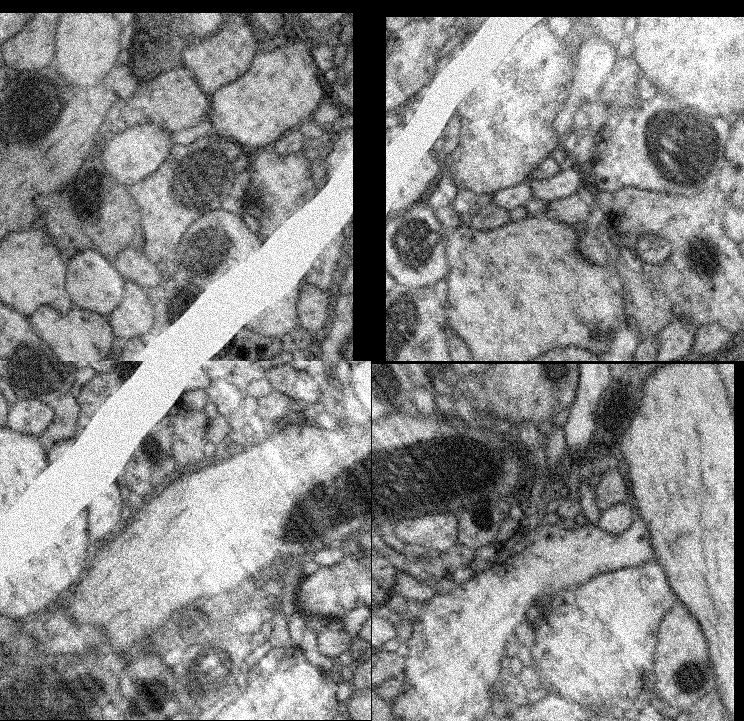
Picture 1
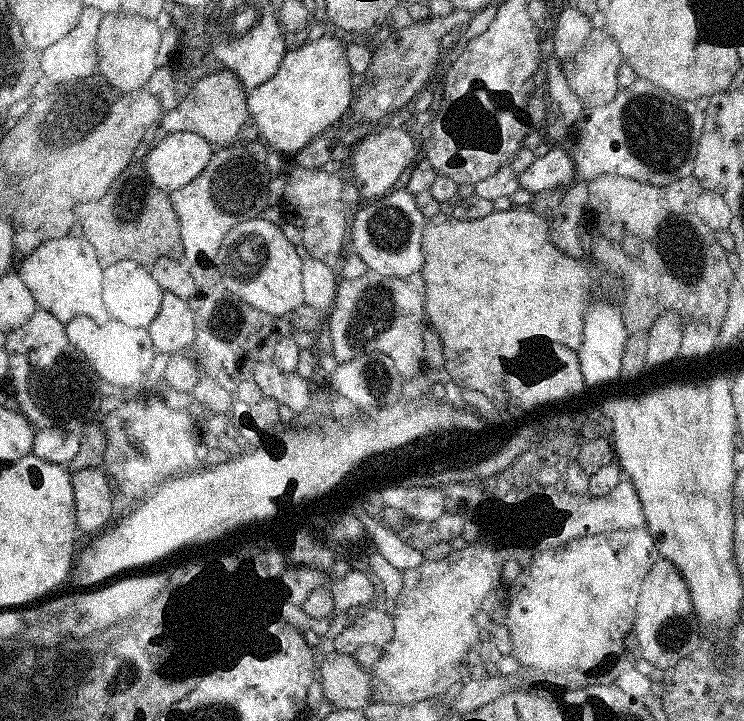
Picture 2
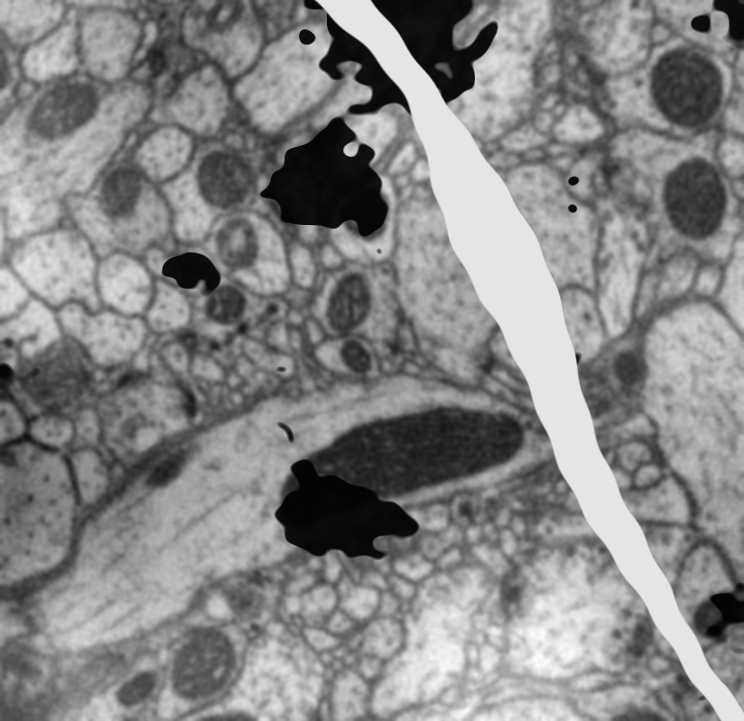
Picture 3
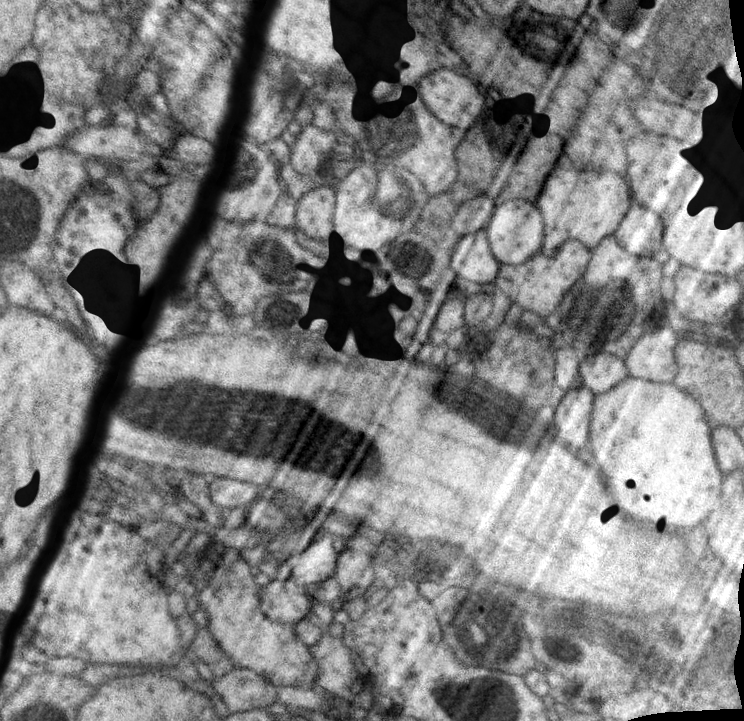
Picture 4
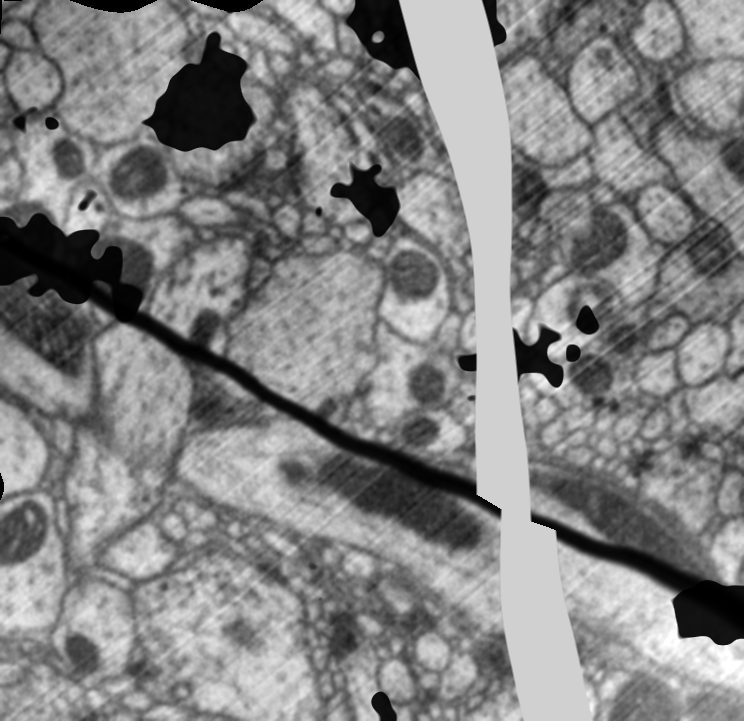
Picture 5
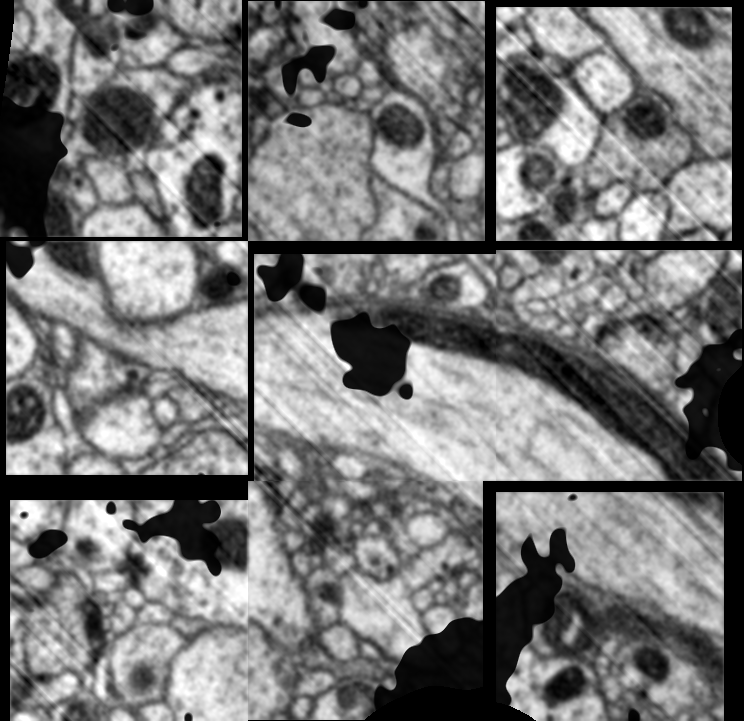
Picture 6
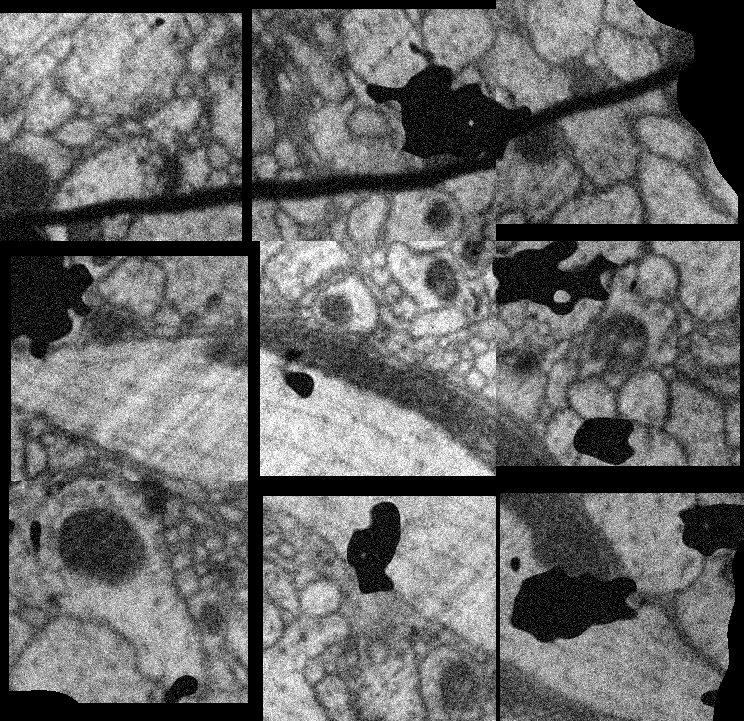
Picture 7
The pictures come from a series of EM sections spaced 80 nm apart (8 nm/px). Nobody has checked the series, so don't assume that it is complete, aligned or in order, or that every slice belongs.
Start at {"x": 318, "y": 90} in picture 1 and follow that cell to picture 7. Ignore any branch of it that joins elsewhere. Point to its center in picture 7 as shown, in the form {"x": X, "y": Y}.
{"x": 381, "y": 42}

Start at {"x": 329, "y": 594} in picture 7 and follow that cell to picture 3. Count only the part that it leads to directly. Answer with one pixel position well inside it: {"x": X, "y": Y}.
{"x": 358, "y": 601}

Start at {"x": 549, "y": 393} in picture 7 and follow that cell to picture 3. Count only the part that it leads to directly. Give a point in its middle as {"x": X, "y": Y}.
{"x": 87, "y": 434}

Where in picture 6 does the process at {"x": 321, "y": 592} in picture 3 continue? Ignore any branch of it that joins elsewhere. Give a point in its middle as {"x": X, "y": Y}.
{"x": 381, "y": 612}

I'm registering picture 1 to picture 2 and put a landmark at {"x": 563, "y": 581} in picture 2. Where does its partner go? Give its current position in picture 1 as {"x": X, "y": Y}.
{"x": 579, "y": 617}

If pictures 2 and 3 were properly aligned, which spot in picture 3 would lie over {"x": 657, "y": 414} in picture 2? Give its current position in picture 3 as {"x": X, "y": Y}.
{"x": 702, "y": 419}

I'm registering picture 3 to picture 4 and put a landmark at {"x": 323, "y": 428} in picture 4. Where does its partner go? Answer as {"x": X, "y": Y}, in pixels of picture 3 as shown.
{"x": 341, "y": 460}

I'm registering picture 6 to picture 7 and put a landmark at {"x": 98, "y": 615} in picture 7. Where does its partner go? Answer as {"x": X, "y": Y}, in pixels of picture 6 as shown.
{"x": 241, "y": 616}

